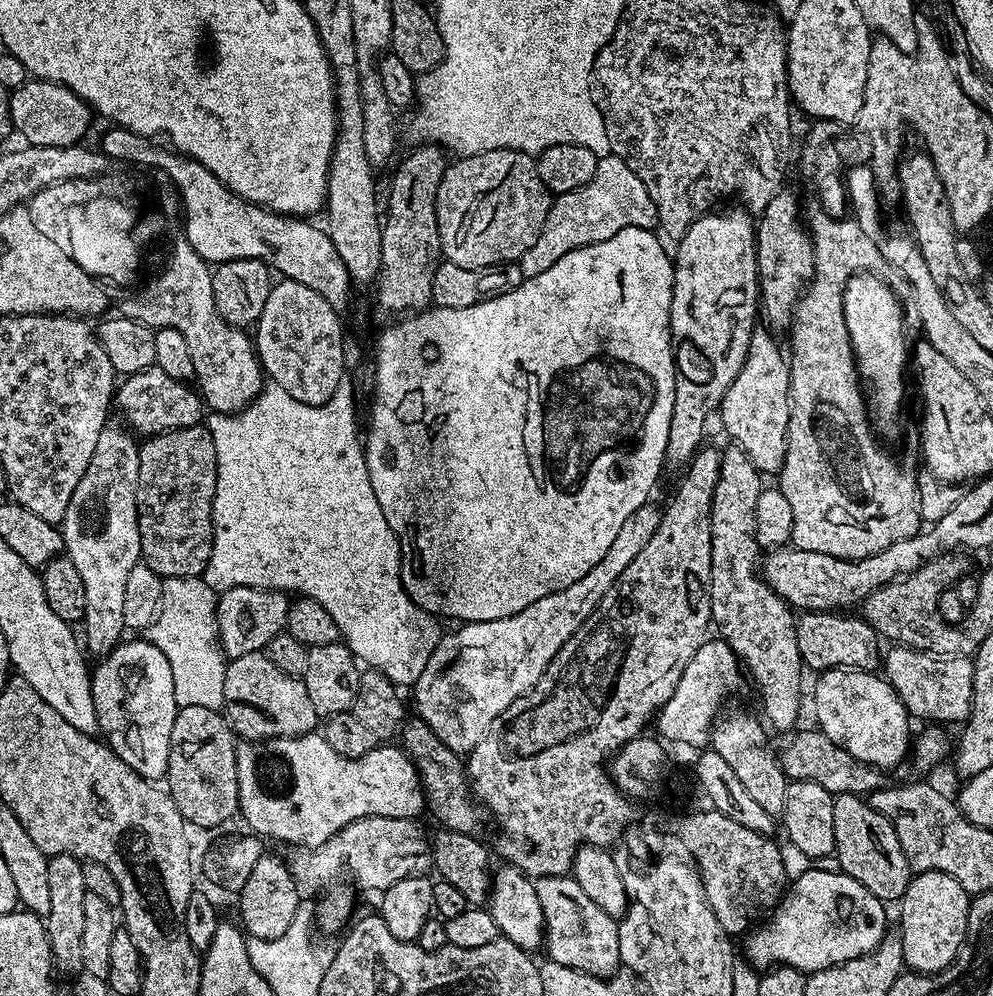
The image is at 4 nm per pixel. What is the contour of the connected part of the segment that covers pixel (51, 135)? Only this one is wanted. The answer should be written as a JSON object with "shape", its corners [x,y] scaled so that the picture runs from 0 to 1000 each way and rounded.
{"shape":[[[29,78],[20,88],[11,89],[10,118],[12,128],[25,146],[41,149],[42,147],[58,147],[65,149],[72,145],[82,144],[93,124],[95,113],[75,90],[52,80]]]}

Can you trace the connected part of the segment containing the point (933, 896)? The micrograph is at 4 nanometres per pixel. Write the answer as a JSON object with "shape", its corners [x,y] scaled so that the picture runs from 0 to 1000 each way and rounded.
{"shape":[[[923,876],[912,890],[904,905],[910,967],[923,978],[942,978],[953,974],[967,957],[967,951],[976,943],[977,925],[975,910],[977,897],[957,878],[948,876]]]}

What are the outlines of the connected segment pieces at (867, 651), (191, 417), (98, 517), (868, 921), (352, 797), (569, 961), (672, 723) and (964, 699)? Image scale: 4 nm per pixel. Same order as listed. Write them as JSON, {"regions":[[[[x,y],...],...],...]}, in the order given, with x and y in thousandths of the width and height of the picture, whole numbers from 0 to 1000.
{"regions":[[[[839,612],[837,614],[815,614],[811,613],[809,617],[802,623],[802,640],[804,641],[804,653],[806,654],[806,661],[811,672],[819,671],[822,677],[827,675],[835,675],[838,671],[849,671],[851,673],[878,673],[887,666],[888,663],[888,651],[886,655],[886,647],[888,648],[887,640],[883,639],[880,632],[874,628],[874,623],[870,621],[869,617],[862,616],[862,618],[854,618],[858,616],[851,616],[846,612]]],[[[158,367],[124,379],[115,395],[115,406],[118,411],[121,409],[122,416],[129,421],[128,429],[141,440],[195,429],[207,418],[207,407],[200,393],[192,385],[171,380],[166,371]]],[[[106,428],[103,436],[99,436],[95,460],[91,460],[91,468],[87,468],[87,476],[83,476],[75,500],[70,500],[62,527],[66,558],[79,572],[86,589],[83,643],[88,654],[93,654],[97,661],[108,659],[126,642],[123,616],[127,583],[131,572],[143,562],[136,508],[141,446],[128,429],[113,429]]],[[[815,871],[815,876],[793,889],[785,907],[772,923],[752,937],[749,956],[764,974],[789,970],[803,972],[811,978],[830,976],[876,958],[888,946],[895,931],[894,920],[890,917],[891,905],[876,898],[872,890],[860,886],[860,882],[850,876]]],[[[325,738],[277,739],[275,743],[251,743],[238,748],[240,769],[241,818],[251,827],[253,834],[263,841],[283,843],[286,847],[299,847],[302,853],[324,849],[340,833],[352,825],[370,819],[393,821],[422,820],[429,811],[423,775],[417,765],[402,749],[380,749],[365,761],[348,761],[326,744]]],[[[575,879],[545,880],[539,885],[548,919],[548,952],[551,963],[595,980],[615,982],[625,975],[622,958],[623,927],[605,914]]],[[[724,641],[710,643],[703,657],[695,661],[691,673],[687,673],[687,685],[683,685],[683,693],[675,697],[675,705],[667,709],[665,718],[659,724],[660,730],[665,730],[664,738],[670,744],[678,743],[693,751],[708,752],[716,744],[717,729],[726,714],[725,706],[736,695],[744,693],[745,679],[747,680],[747,668],[737,650]]],[[[898,649],[893,652],[888,663],[888,678],[904,697],[904,701],[910,706],[911,711],[919,720],[927,719],[931,725],[946,725],[948,728],[966,728],[979,717],[979,682],[981,673],[980,664],[974,659],[952,659],[944,661],[938,655],[925,655],[922,651]]]]}

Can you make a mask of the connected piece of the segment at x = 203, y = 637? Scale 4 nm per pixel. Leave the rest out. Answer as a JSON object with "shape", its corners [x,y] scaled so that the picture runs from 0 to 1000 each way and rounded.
{"shape":[[[203,580],[178,581],[177,591],[166,597],[157,621],[147,632],[148,642],[153,644],[163,657],[167,657],[167,665],[171,665],[171,677],[175,677],[177,686],[177,710],[207,709],[219,713],[226,710],[226,673],[228,660],[225,651],[222,650],[222,638],[220,637],[220,624],[218,623],[218,604],[220,596]]]}

